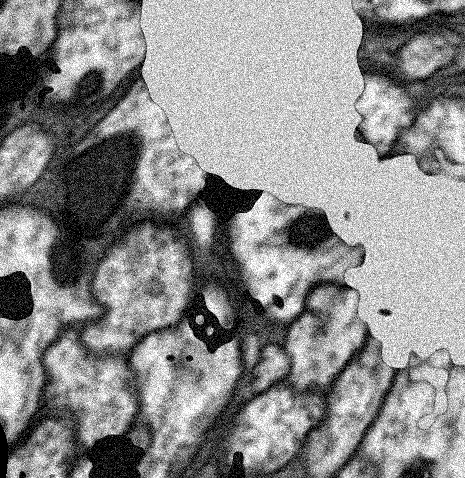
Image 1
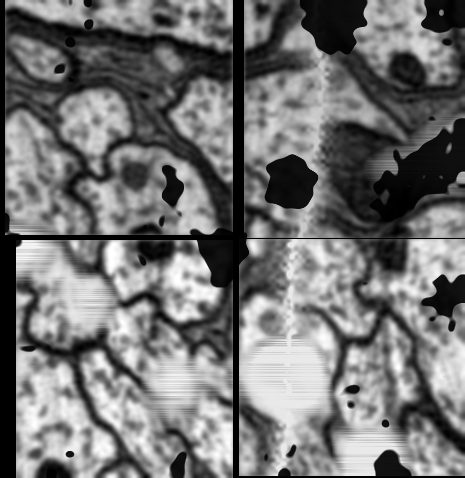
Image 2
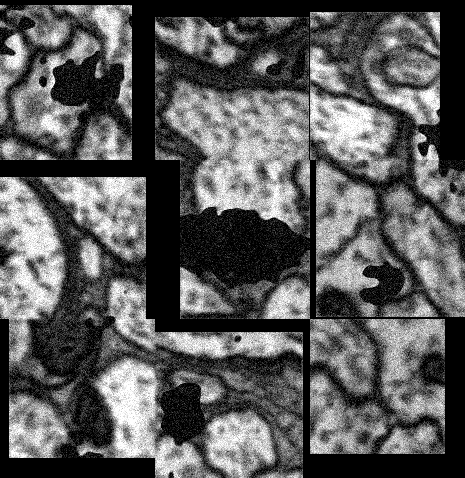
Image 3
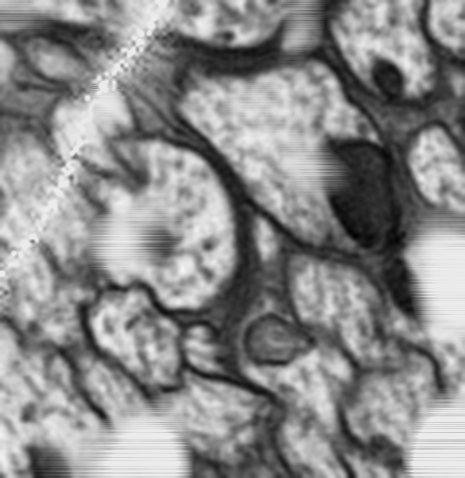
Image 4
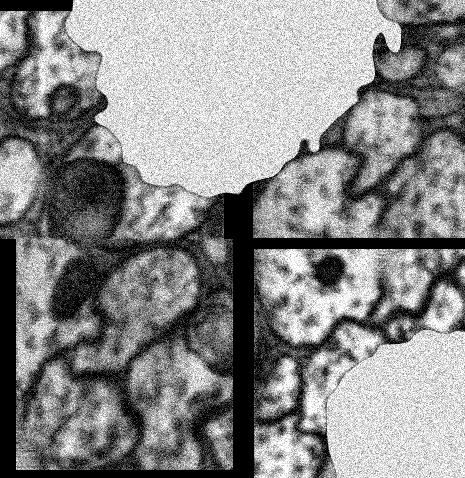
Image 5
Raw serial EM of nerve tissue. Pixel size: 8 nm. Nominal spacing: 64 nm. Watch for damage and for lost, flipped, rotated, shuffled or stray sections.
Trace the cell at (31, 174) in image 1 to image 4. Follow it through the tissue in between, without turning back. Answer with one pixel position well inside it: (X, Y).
(437, 167)

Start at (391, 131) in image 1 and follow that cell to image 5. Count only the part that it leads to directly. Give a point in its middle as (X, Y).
(384, 128)

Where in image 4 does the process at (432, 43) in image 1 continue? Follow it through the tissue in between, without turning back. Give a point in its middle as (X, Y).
(49, 59)

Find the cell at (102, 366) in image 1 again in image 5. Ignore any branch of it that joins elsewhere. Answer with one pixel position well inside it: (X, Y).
(73, 426)

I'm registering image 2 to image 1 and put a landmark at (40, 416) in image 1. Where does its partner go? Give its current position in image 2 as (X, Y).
(426, 403)

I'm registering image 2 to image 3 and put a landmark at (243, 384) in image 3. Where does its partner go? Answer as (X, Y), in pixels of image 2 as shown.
(106, 66)

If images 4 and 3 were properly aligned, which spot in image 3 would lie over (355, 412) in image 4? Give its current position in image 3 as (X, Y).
(26, 112)

